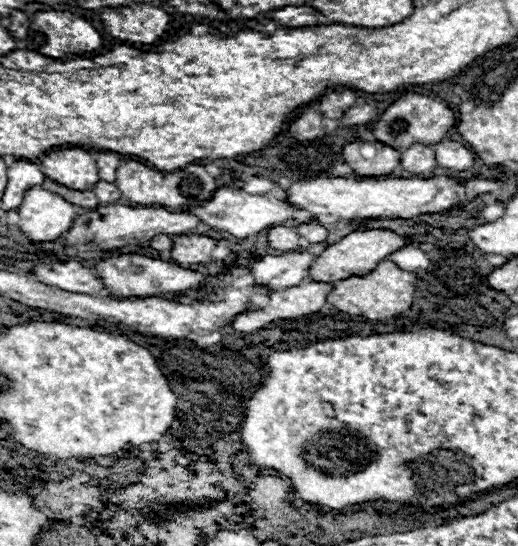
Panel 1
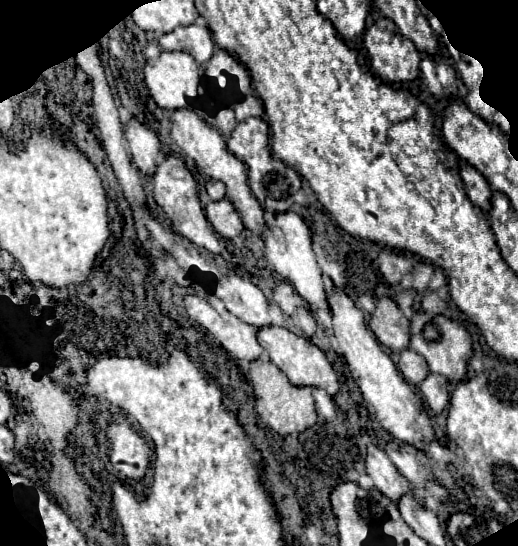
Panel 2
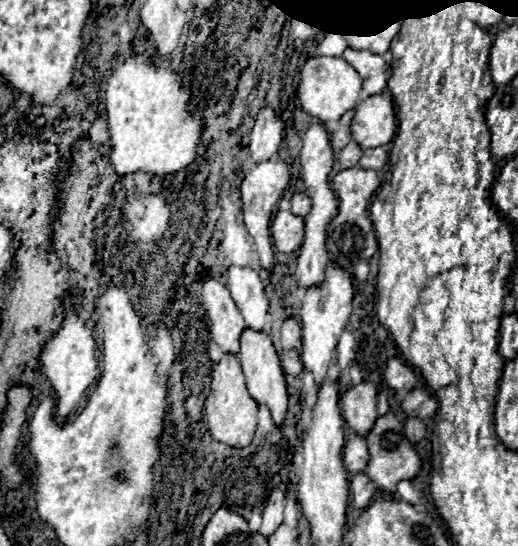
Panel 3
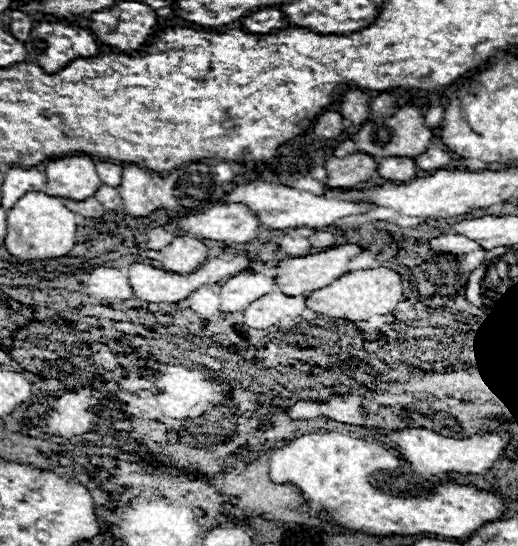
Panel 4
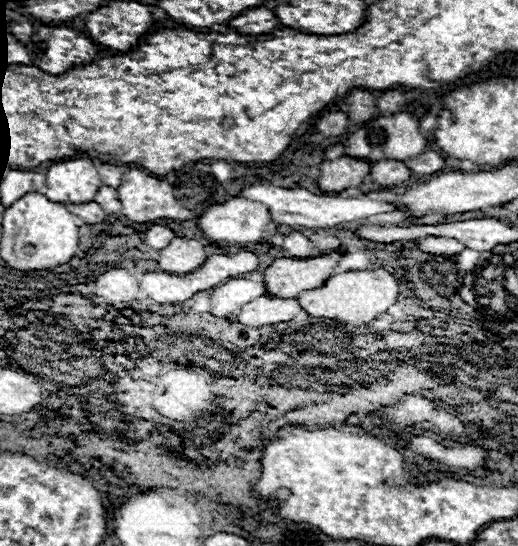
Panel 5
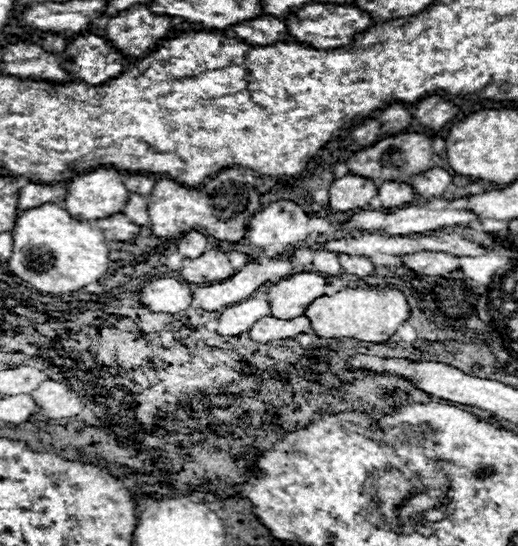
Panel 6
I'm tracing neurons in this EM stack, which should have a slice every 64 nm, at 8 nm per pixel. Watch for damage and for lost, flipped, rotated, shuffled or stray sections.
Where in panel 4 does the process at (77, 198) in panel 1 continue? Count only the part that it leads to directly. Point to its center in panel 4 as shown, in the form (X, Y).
(90, 209)

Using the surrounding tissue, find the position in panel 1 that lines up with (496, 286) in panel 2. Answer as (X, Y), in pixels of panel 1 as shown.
(385, 48)

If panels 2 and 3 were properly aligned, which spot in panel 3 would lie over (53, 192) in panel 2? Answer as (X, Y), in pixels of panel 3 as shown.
(171, 109)

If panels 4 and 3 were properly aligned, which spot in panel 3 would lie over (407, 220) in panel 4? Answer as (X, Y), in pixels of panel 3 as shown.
(301, 452)

